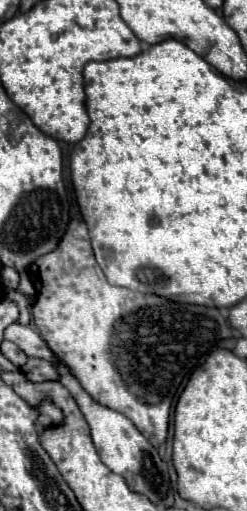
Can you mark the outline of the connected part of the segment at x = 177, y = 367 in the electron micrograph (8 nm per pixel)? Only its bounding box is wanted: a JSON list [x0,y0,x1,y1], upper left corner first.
[29,220,231,446]

